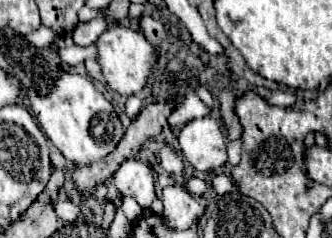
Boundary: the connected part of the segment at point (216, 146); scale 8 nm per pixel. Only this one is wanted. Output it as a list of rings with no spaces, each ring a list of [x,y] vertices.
[[[211,116],[187,122],[179,134],[179,148],[189,164],[199,172],[221,168],[227,162],[221,126]]]

